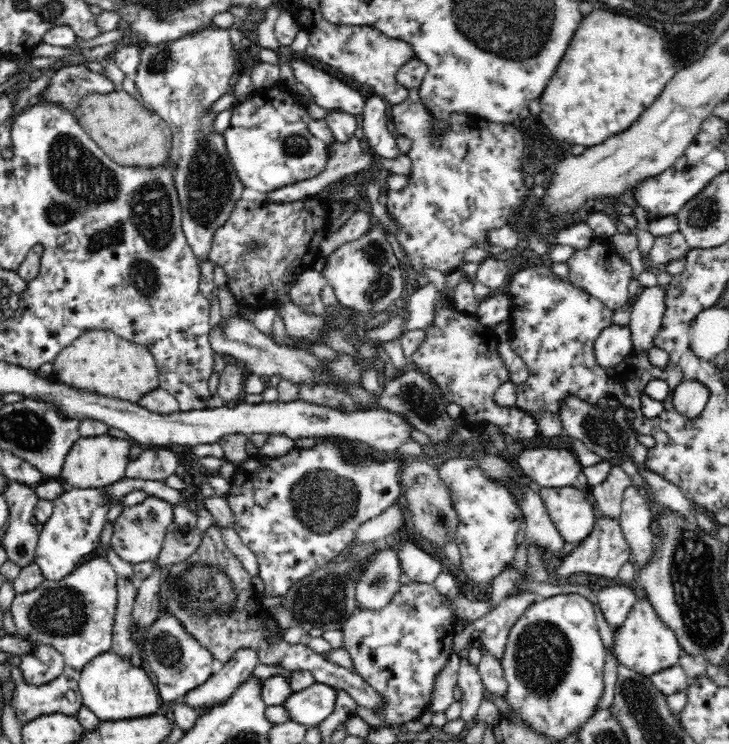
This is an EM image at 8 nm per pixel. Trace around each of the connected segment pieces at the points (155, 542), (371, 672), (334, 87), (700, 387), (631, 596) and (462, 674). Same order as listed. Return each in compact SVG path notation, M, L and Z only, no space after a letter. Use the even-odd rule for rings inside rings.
M149 495L136 506L124 507L123 512L114 522L112 534L112 550L124 561L130 564L155 561L160 555L167 529L173 522L173 508L166 500Z
M409 580L400 585L400 588L392 595L388 606L384 606L382 610L357 609L340 630L342 633L340 648L350 653L354 661L352 664L354 672L384 697L384 704L374 713L389 725L418 720L420 714L429 708L435 678L451 657L454 636L457 634L458 619L453 614L450 599L448 599L450 595L453 595L453 592L447 595L438 593L433 584Z
M291 60L290 67L298 84L312 93L314 102L326 110L345 112L352 116L363 114L362 94L330 74L318 70L307 60Z
M684 380L673 390L675 409L688 418L696 418L708 404L710 391L700 381Z
M634 584L606 586L596 592L598 604L610 628L618 629L623 624L640 593Z
M460 658L457 685L462 691L461 707L462 712L458 718L464 720L466 728L474 723L477 710L482 702L484 694L484 685L480 678L477 665L470 663L468 658Z

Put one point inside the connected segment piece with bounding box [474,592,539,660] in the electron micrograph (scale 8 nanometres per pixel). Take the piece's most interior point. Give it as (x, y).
(494, 628)

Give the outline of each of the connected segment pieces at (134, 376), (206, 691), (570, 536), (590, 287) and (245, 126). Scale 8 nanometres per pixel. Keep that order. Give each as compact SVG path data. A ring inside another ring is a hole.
M110 330L84 331L75 341L68 343L51 363L52 377L58 382L108 398L137 404L146 393L159 387L153 354L145 346L130 342Z
M250 647L241 648L225 662L218 673L214 673L204 684L184 694L184 703L188 703L198 712L223 703L244 682L252 670L258 666L258 651Z
M579 485L564 486L560 489L537 488L541 500L544 502L545 508L549 513L550 519L555 523L556 529L564 538L566 543L583 542L593 532L595 527L596 510L594 510L593 500L589 492Z
M594 236L592 242L584 250L576 249L567 262L570 273L569 281L585 293L602 301L610 310L616 310L628 302L628 284L630 284L633 268L613 248L610 238Z
M275 86L266 91L257 91L252 98L236 104L231 113L230 126L224 130L223 136L229 161L246 188L255 192L272 192L283 186L310 180L326 170L329 157L327 145L310 133L311 118L307 106L300 103L299 96Z

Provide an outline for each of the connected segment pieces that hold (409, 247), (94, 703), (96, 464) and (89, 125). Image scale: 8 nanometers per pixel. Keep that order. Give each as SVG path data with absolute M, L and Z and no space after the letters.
M412 58L397 72L395 80L408 91L408 98L400 104L390 105L394 126L401 136L412 141L407 155L412 161L408 175L408 186L404 190L386 189L387 210L399 224L395 236L410 256L414 271L423 275L427 267L441 271L445 275L462 266L462 254L479 242L490 245L486 233L492 228L502 228L510 222L518 208L522 208L528 187L522 175L524 160L524 140L522 134L511 124L497 123L477 115L455 113L450 121L451 130L446 137L430 137L432 115L421 103L419 86L427 75L427 66L418 58Z
M111 650L92 658L82 667L76 678L82 693L83 705L104 722L142 718L156 715L160 710L160 694L148 670L132 665L130 660L118 656Z
M111 435L92 436L76 440L66 454L60 479L69 488L98 489L112 485L125 478L126 466L130 461L130 448L134 441Z
M124 90L88 93L80 99L74 115L90 139L120 165L155 167L166 164L169 158L172 132L168 123Z

